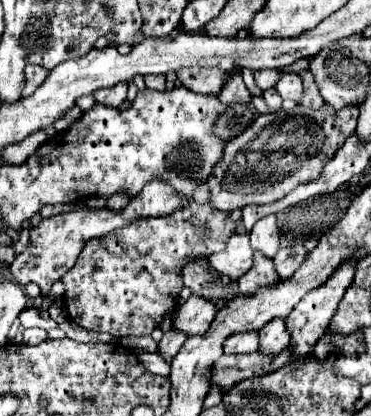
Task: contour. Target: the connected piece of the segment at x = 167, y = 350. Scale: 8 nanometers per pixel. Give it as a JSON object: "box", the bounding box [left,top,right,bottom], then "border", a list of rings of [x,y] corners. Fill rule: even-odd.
{"box":[159,329,185,361],"border":[[[169,329],[167,333],[163,333],[163,339],[159,341],[159,351],[165,357],[165,361],[171,361],[175,357],[175,353],[181,349],[181,345],[185,343],[185,335],[183,333],[173,333],[173,329]]]}

